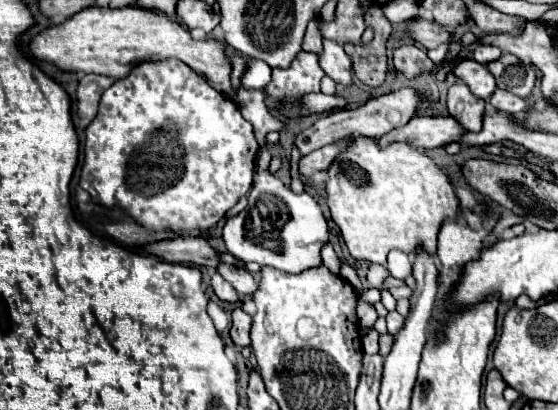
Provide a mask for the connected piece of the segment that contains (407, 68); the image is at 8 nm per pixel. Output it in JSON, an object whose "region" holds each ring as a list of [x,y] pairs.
{"region":[[[404,44],[394,48],[392,62],[394,62],[394,68],[400,70],[406,78],[416,78],[420,72],[432,70],[432,62],[426,56],[426,52],[416,48],[414,44]]]}

